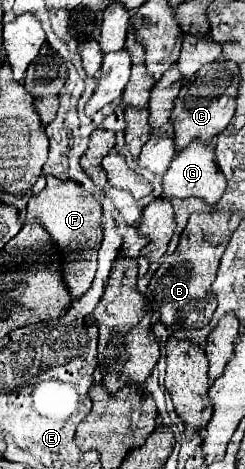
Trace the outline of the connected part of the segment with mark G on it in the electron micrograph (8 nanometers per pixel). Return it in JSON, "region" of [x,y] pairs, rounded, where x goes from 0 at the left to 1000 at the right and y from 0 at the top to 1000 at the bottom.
{"region":[[[812,303],[763,311],[747,324],[722,324],[714,341],[698,345],[698,358],[665,375],[665,414],[682,422],[731,422],[731,426],[804,418],[804,422],[829,422],[853,439],[886,435],[927,388],[918,388],[918,375],[894,367],[869,337],[878,337],[878,316],[829,311]]]}

